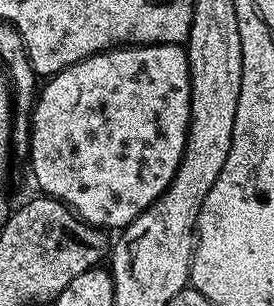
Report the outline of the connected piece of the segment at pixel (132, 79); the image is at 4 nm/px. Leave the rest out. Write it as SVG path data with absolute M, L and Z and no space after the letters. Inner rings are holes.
M154 43L151 45L133 45L121 47L111 51L104 51L101 55L91 55L88 59L78 61L57 75L51 76L48 83L39 88L38 98L35 100L31 113L30 154L32 153L32 175L36 178L39 189L45 196L59 199L72 208L85 223L92 224L97 229L123 229L134 222L150 206L155 199L170 185L174 173L180 164L184 146L188 140L188 118L190 117L190 101L192 90L188 80L188 52L183 46L175 43Z

